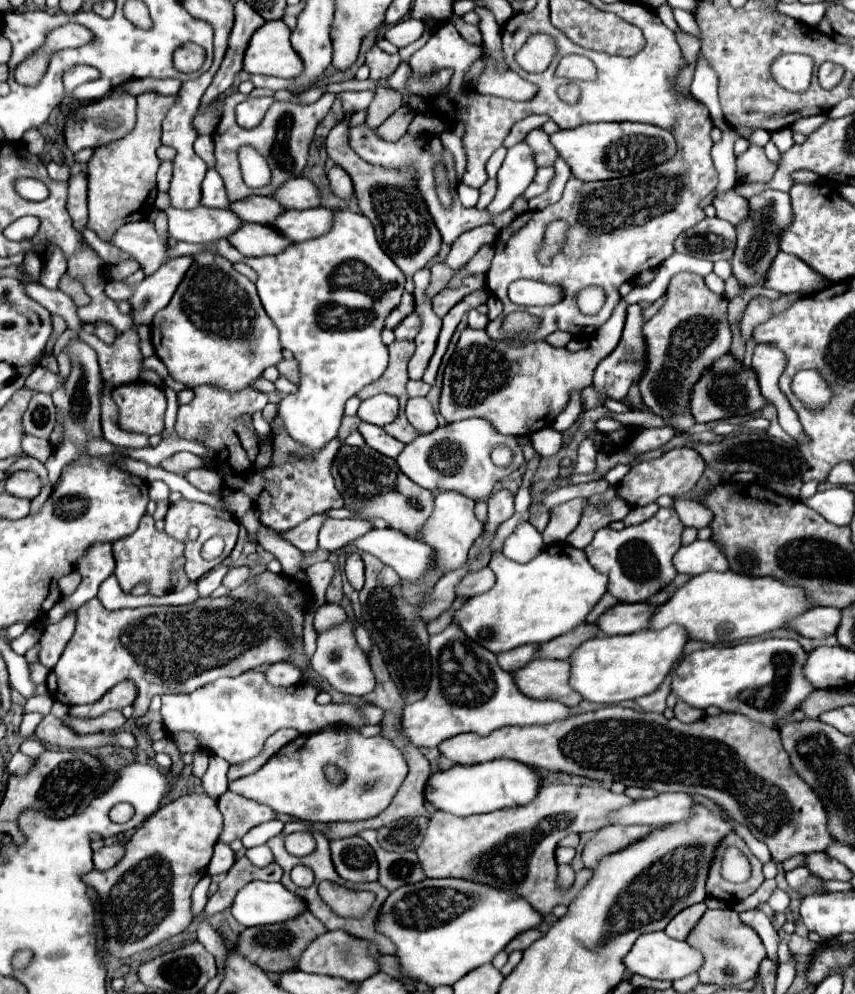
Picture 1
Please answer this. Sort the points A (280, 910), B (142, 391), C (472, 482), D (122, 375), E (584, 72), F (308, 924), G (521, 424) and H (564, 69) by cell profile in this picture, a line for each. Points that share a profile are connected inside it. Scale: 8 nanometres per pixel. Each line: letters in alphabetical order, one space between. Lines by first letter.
A
B
C
D
E H
F
G

